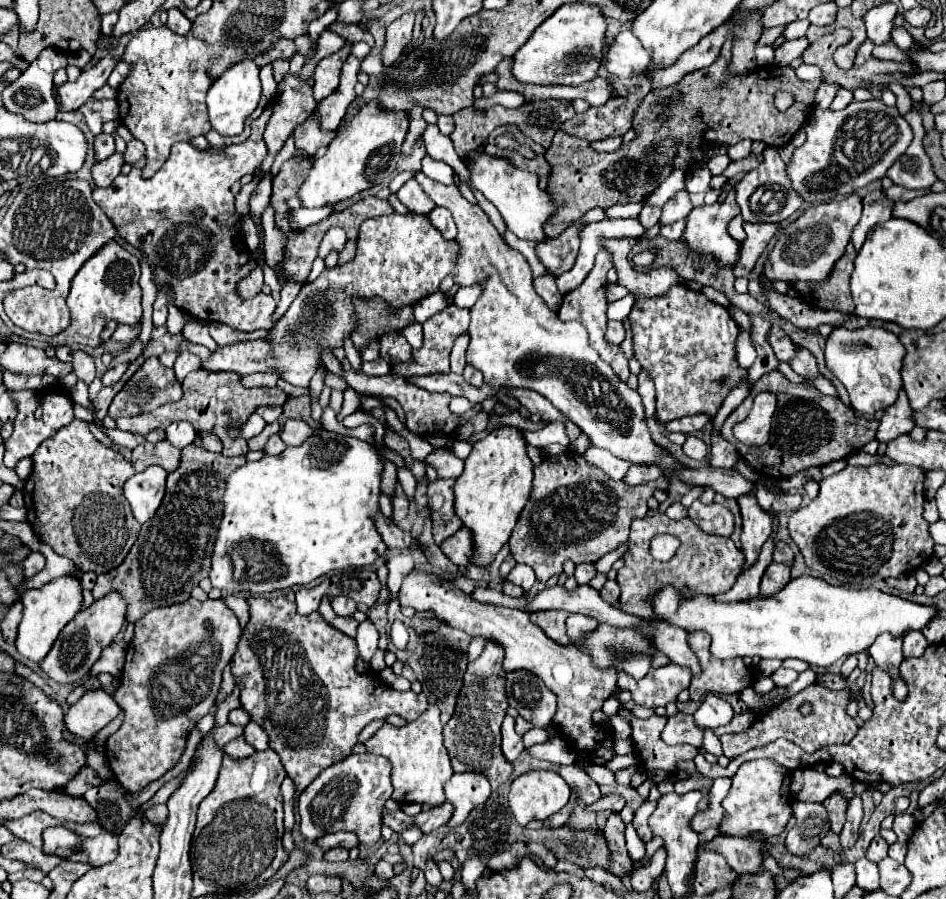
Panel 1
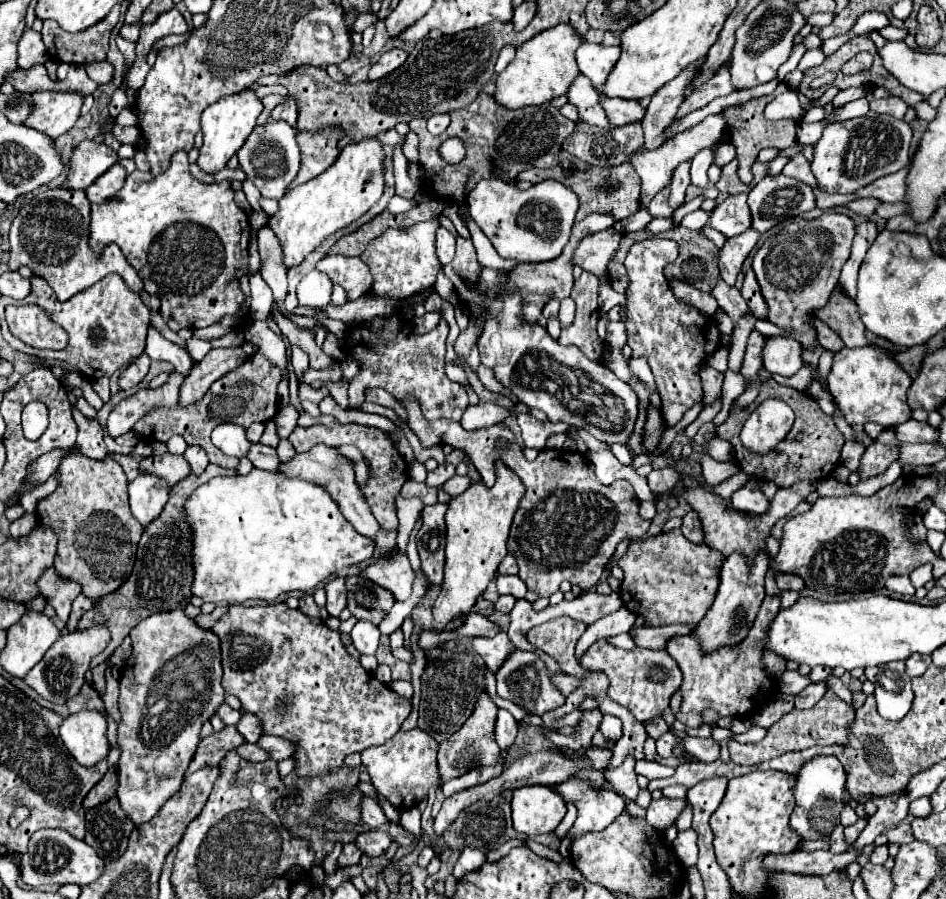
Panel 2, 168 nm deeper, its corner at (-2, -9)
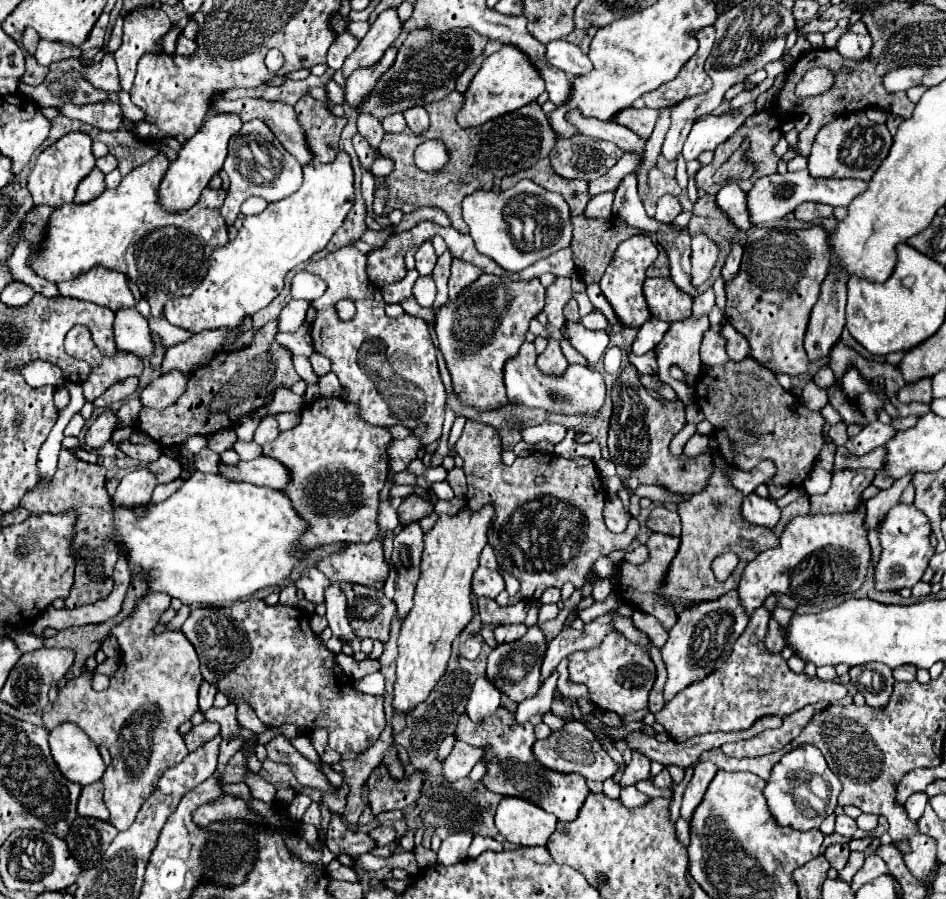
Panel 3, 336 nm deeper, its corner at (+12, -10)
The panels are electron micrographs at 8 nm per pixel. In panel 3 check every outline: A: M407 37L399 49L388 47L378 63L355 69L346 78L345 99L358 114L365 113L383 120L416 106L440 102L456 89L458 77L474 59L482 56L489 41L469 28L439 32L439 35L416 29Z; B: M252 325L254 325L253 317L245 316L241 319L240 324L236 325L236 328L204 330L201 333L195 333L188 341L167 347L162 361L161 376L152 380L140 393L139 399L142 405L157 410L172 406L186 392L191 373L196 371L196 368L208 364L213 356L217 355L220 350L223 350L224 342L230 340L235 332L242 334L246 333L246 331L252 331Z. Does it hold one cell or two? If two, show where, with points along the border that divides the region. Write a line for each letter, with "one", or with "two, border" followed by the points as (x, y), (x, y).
A: two, border (398, 49), (391, 65), (375, 81), (374, 86), (355, 108)
B: two, border (190, 374), (175, 369), (161, 376)

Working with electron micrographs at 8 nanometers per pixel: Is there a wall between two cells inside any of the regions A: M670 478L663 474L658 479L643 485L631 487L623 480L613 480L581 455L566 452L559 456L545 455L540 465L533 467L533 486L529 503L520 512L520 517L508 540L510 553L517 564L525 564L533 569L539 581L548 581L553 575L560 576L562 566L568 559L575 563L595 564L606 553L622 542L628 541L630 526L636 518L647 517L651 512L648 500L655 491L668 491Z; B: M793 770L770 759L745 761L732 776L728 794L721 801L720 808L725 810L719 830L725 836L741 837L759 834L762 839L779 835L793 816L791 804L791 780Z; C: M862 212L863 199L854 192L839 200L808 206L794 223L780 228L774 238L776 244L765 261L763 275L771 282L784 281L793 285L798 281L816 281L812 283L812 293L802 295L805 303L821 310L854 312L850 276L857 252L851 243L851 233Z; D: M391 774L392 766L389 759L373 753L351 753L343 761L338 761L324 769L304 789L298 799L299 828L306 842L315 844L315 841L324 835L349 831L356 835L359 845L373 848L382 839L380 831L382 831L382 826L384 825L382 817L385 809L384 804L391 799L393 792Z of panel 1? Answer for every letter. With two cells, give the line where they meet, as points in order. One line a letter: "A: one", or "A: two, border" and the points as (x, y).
A: one
B: one
C: two, border (850, 243), (835, 261), (830, 272), (823, 279), (816, 281)
D: one

